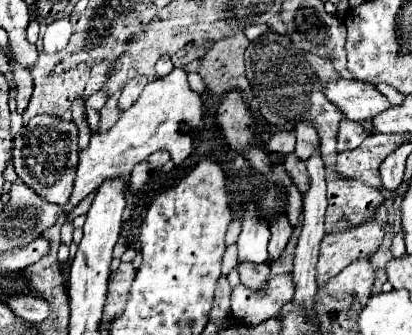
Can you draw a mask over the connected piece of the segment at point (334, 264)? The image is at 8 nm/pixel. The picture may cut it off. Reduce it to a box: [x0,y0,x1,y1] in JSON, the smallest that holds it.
[315,221,385,285]

